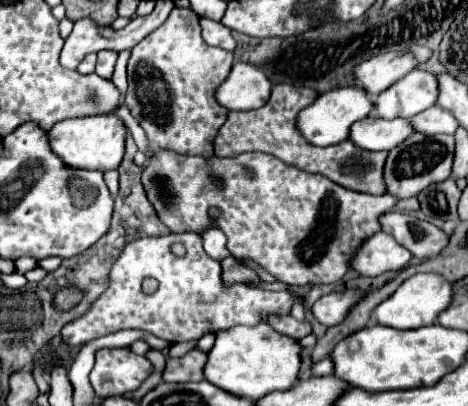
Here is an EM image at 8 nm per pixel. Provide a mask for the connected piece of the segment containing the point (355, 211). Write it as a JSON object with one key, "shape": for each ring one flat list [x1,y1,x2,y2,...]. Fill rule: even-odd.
{"shape":[[157,151,151,161,145,165,145,171,143,171,143,187,147,191,147,197,149,201,153,203,155,211,159,213,159,219,173,231,173,233,185,233,185,231,195,231,195,233,201,233,203,229,211,227,211,217,209,217,209,209,211,207,219,207,221,209,221,217,217,217,217,223,219,223,219,229,227,235,227,249,231,251,231,255,235,259,243,259,243,257,249,257,253,259,255,263,259,263,261,267,265,267,271,275,275,275,279,281,287,283,287,285,309,285,309,283,335,283,339,281,351,267,351,259,355,255,355,249,359,249,363,245,363,241,367,241,371,235,379,233,381,231,381,225,379,225,379,217,389,213,395,203,397,203,397,197,391,195,391,193,385,193,385,195,367,195,367,193,359,193,359,191,351,191,351,189,345,189,341,185,335,185,333,181,329,181,327,177,323,175,313,175,313,173,307,173,307,171,301,171,297,167,291,167,291,165,285,165,283,161,279,161,277,157,271,157,267,153,243,153,243,155,237,155,237,157,227,157,227,159,221,159,221,157,185,157,185,155,177,155,177,153,171,153,171,151],[215,179,221,181,221,185,215,185]]}

